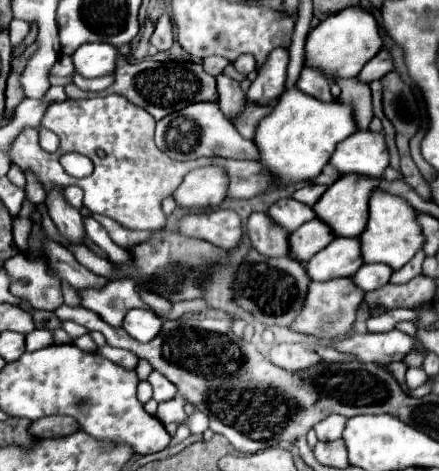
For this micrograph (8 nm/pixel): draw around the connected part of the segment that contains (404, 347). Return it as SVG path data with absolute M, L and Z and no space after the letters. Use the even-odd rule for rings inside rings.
M392 330L386 334L370 334L370 332L362 334L362 336L354 334L350 338L336 342L334 348L340 352L356 354L358 360L362 360L362 362L390 364L390 362L404 360L406 354L414 352L416 342L418 342L418 338Z

